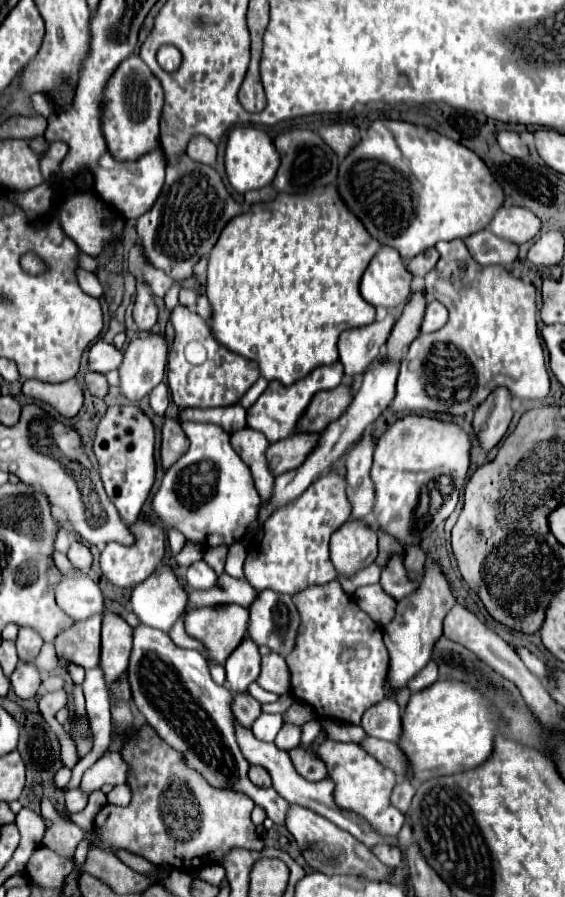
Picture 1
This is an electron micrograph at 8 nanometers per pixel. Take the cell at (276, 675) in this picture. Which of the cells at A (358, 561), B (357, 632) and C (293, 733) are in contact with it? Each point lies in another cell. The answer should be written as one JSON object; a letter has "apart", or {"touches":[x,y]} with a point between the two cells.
{"A":"apart","B":{"touches":[289,672]},"C":"apart"}

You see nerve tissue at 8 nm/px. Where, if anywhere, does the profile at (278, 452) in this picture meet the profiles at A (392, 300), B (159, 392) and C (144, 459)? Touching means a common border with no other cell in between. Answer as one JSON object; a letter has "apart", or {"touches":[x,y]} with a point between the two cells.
{"A":"apart","B":"apart","C":"apart"}

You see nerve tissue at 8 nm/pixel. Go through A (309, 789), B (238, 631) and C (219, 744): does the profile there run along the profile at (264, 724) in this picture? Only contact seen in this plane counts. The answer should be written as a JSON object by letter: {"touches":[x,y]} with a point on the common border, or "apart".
{"A":{"touches":[259,738]},"B":"apart","C":"apart"}

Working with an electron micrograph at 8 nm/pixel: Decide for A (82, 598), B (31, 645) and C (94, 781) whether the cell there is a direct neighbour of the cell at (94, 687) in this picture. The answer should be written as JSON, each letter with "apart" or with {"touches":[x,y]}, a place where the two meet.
{"A":"apart","B":"apart","C":{"touches":[88,768]}}

